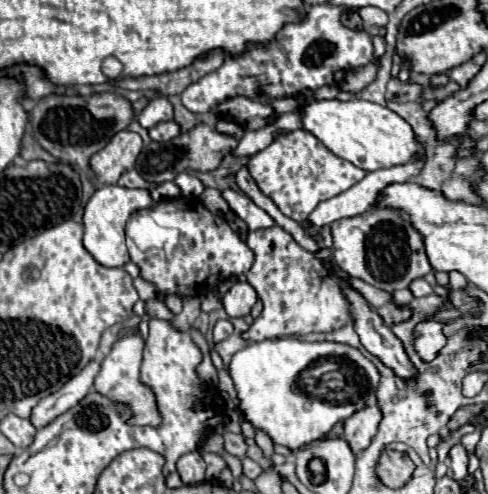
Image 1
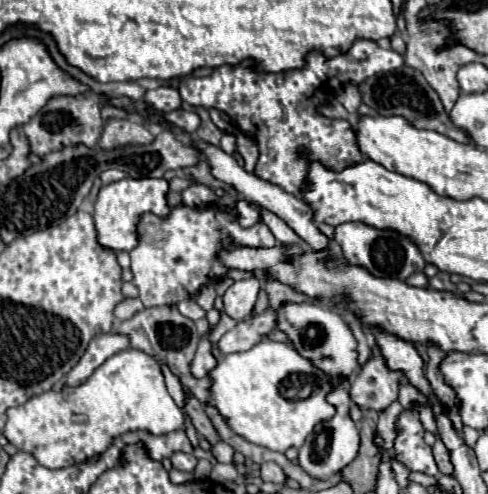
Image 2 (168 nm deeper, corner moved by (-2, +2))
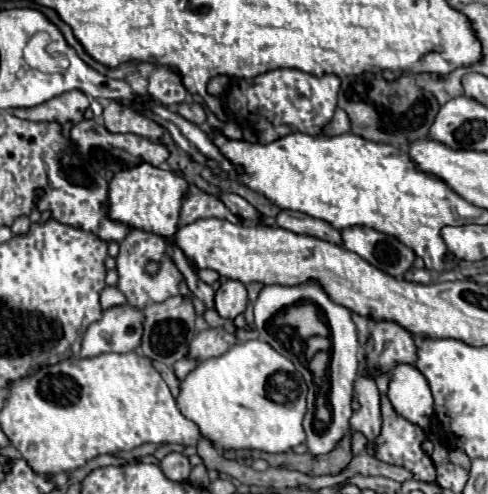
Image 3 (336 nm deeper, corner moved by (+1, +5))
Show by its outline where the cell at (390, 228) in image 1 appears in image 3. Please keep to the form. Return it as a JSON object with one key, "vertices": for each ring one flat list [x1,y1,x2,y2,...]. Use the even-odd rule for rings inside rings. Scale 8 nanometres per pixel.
{"vertices":[[347,227,341,231,343,247,363,257,373,267,401,279,407,269,413,267,415,253,399,239,379,233,371,227]]}

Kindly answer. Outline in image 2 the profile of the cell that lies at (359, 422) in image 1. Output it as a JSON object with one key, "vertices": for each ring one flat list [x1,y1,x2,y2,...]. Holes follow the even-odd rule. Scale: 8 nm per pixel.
{"vertices":[[374,346,370,360,360,368,360,372,352,382,350,396,360,408,364,410,372,408,380,412,392,400,398,398,400,378,402,378,402,372,390,370,386,366,386,360,382,358,380,348]]}

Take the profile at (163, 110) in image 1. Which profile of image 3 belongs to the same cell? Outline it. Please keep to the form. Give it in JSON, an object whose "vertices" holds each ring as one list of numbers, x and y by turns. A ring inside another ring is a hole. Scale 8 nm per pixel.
{"vertices":[[155,67,149,75,147,93,165,107,175,107,187,99,187,89,183,87,181,77,167,67]]}

